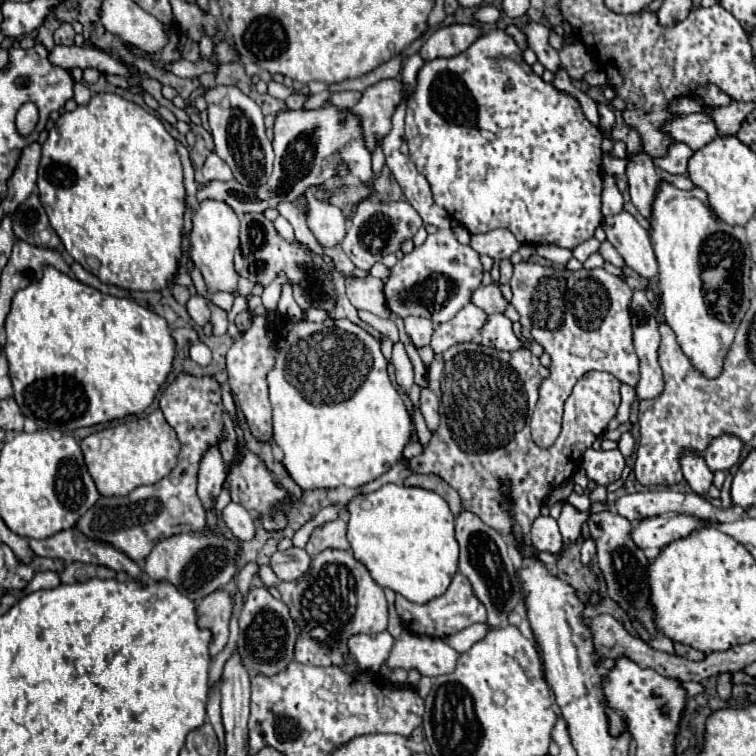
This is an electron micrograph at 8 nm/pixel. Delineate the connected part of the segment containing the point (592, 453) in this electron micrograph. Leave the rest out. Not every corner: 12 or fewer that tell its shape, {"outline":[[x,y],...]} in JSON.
{"outline":[[585,450],[581,466],[599,486],[621,478],[619,450]]}

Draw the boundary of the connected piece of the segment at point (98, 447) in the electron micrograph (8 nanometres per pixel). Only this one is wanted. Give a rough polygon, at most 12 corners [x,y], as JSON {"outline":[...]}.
{"outline":[[161,410],[79,442],[101,496],[127,496],[177,464]]}

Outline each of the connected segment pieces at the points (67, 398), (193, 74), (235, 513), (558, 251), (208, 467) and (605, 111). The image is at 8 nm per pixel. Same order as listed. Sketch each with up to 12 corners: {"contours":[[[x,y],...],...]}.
{"contours":[[[45,268],[5,356],[41,430],[141,414],[165,318]],[[185,58],[169,62],[165,70],[181,78],[215,74],[217,66],[209,60],[189,62]],[[229,502],[221,518],[237,540],[251,540],[255,524],[241,504]],[[549,244],[537,246],[537,254],[557,262],[567,264],[571,252]],[[209,446],[197,474],[205,508],[215,504],[227,466],[219,446]],[[607,104],[599,106],[599,122],[603,130],[615,124],[613,110]]]}

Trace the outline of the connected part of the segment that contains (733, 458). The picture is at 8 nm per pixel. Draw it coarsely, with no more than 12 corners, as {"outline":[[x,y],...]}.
{"outline":[[717,436],[705,448],[707,466],[729,470],[739,462],[743,442]]}

